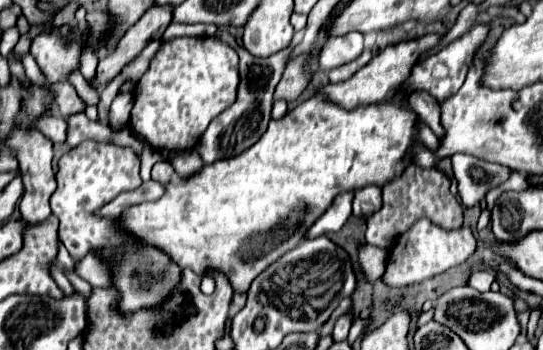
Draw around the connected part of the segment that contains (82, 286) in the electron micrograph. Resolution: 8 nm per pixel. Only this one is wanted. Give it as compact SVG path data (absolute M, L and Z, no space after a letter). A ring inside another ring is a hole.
M65 273L67 277L69 277L69 281L73 283L73 287L79 291L79 293L83 293L83 297L85 297L85 305L87 305L87 301L89 301L89 297L91 297L91 285L89 283L85 283L77 273Z

